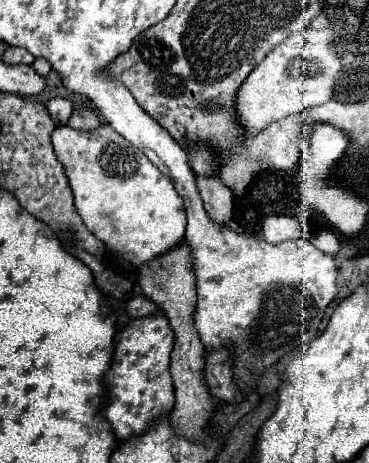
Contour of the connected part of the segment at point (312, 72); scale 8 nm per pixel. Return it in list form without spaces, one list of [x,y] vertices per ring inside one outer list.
[[[309,28],[301,34],[293,34],[289,40],[275,46],[271,54],[257,64],[239,86],[235,94],[237,122],[247,136],[255,136],[275,120],[297,114],[311,106],[325,104],[331,100],[341,74],[343,64],[341,56],[333,48],[331,28]]]

